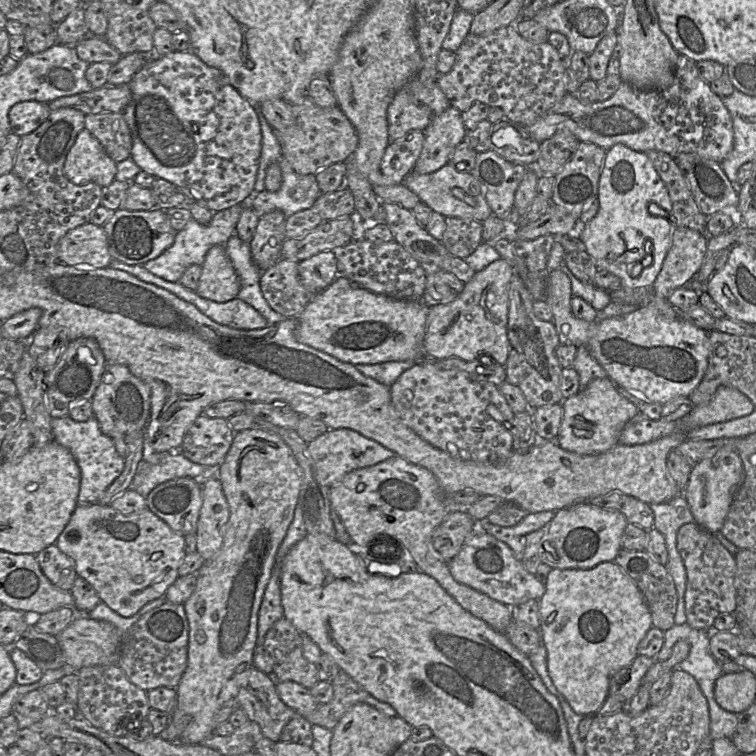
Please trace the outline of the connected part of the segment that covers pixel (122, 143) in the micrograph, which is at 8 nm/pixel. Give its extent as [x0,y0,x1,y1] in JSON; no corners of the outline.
[86,112,132,162]

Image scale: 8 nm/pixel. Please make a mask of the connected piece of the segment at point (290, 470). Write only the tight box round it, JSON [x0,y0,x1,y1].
[176,429,303,744]

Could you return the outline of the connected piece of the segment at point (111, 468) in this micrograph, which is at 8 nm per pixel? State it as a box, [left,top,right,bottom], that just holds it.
[51,416,125,505]

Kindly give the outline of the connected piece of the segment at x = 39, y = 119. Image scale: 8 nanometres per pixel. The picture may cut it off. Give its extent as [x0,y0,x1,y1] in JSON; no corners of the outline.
[9,100,50,137]

